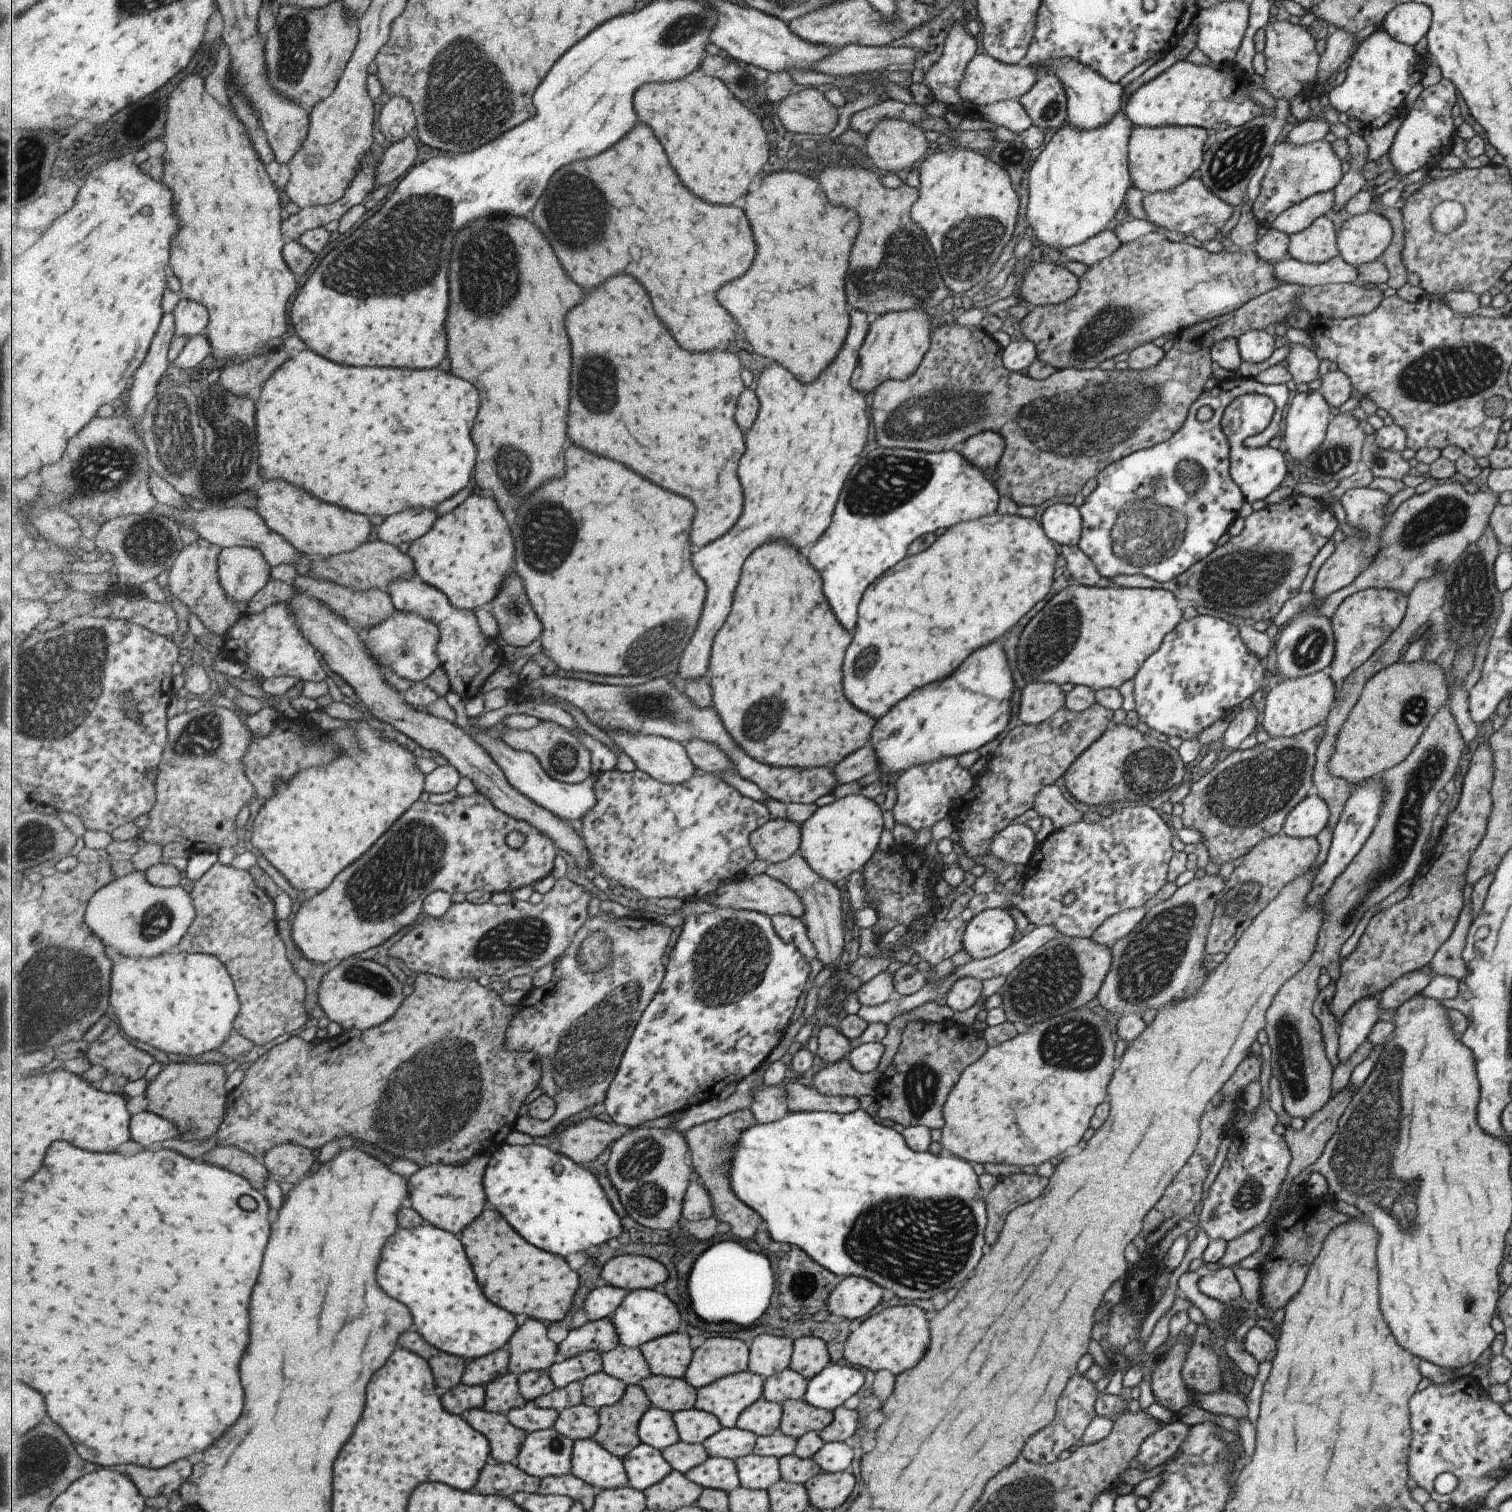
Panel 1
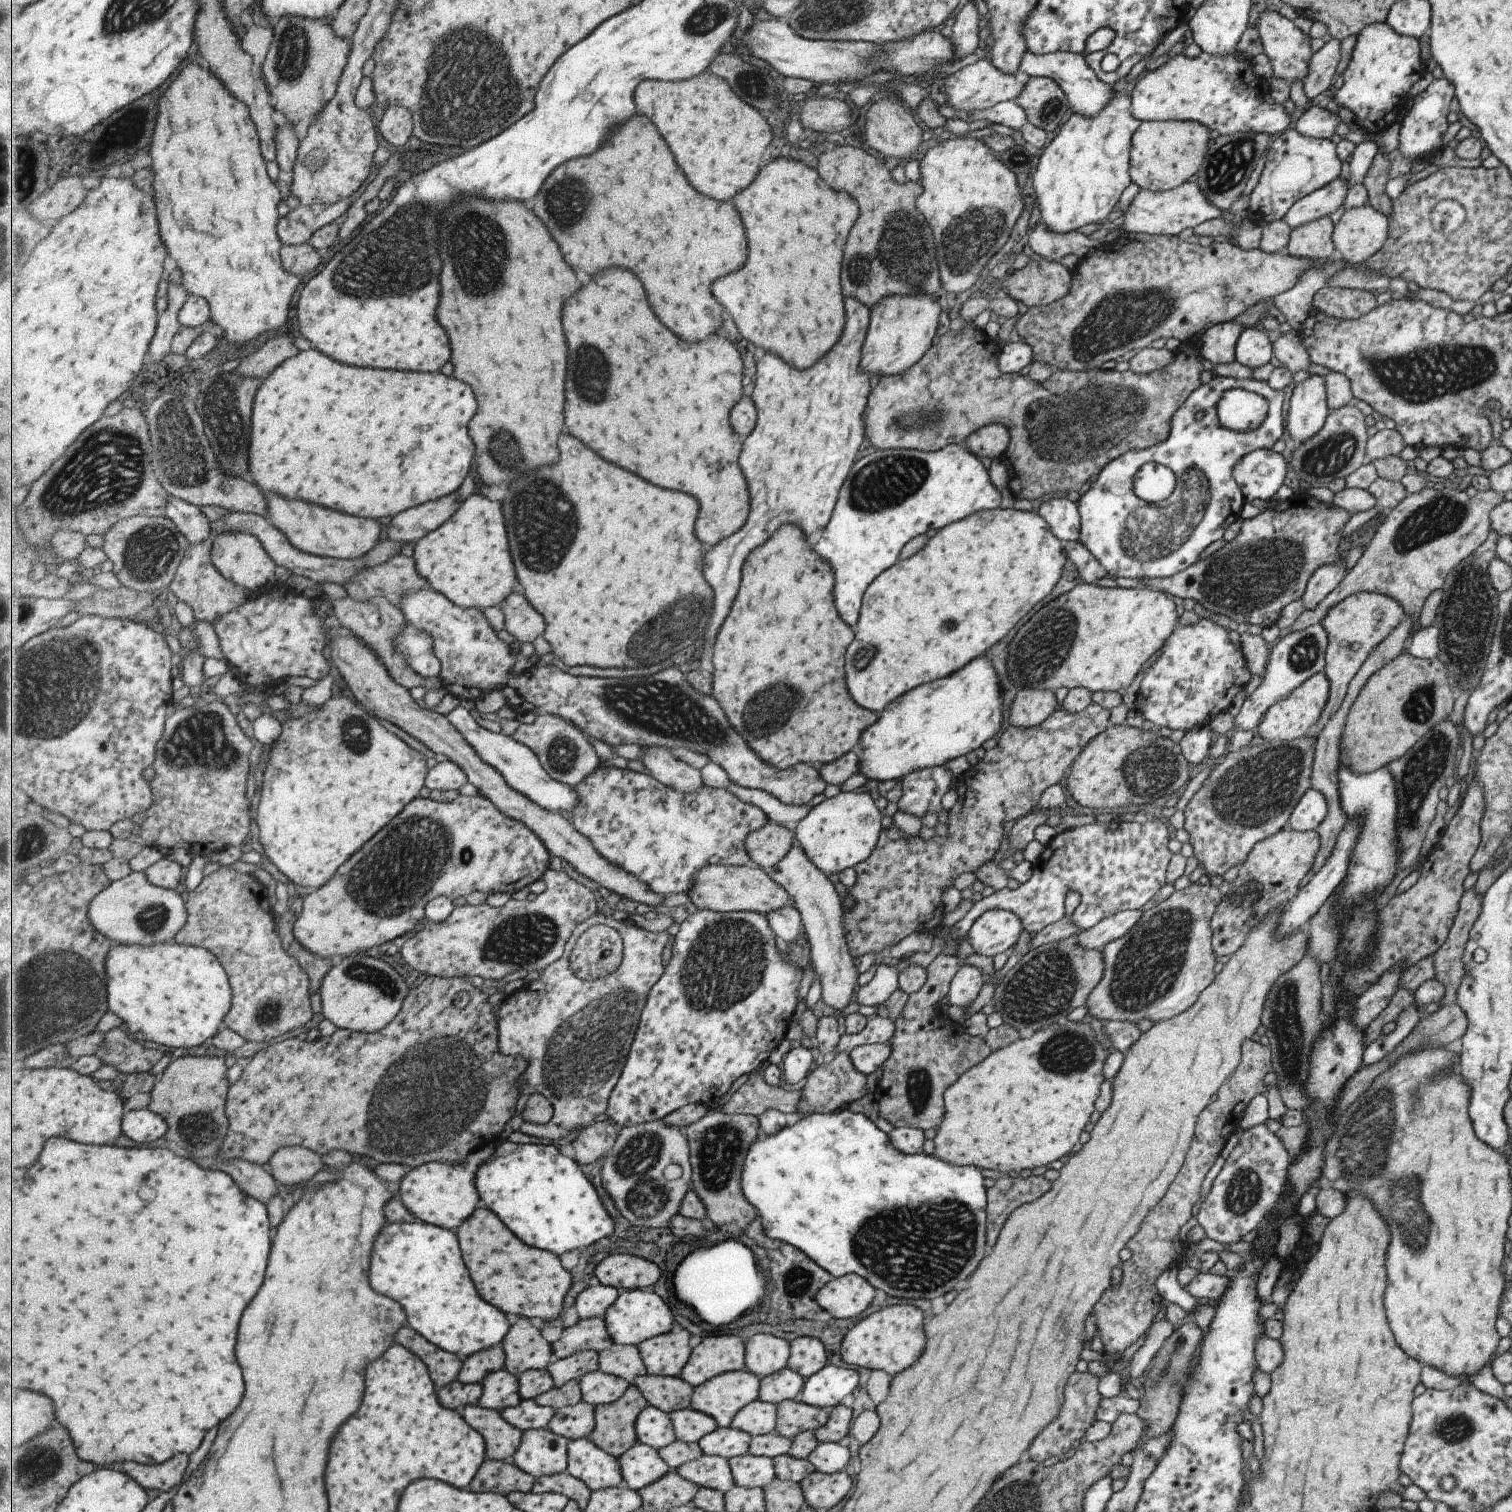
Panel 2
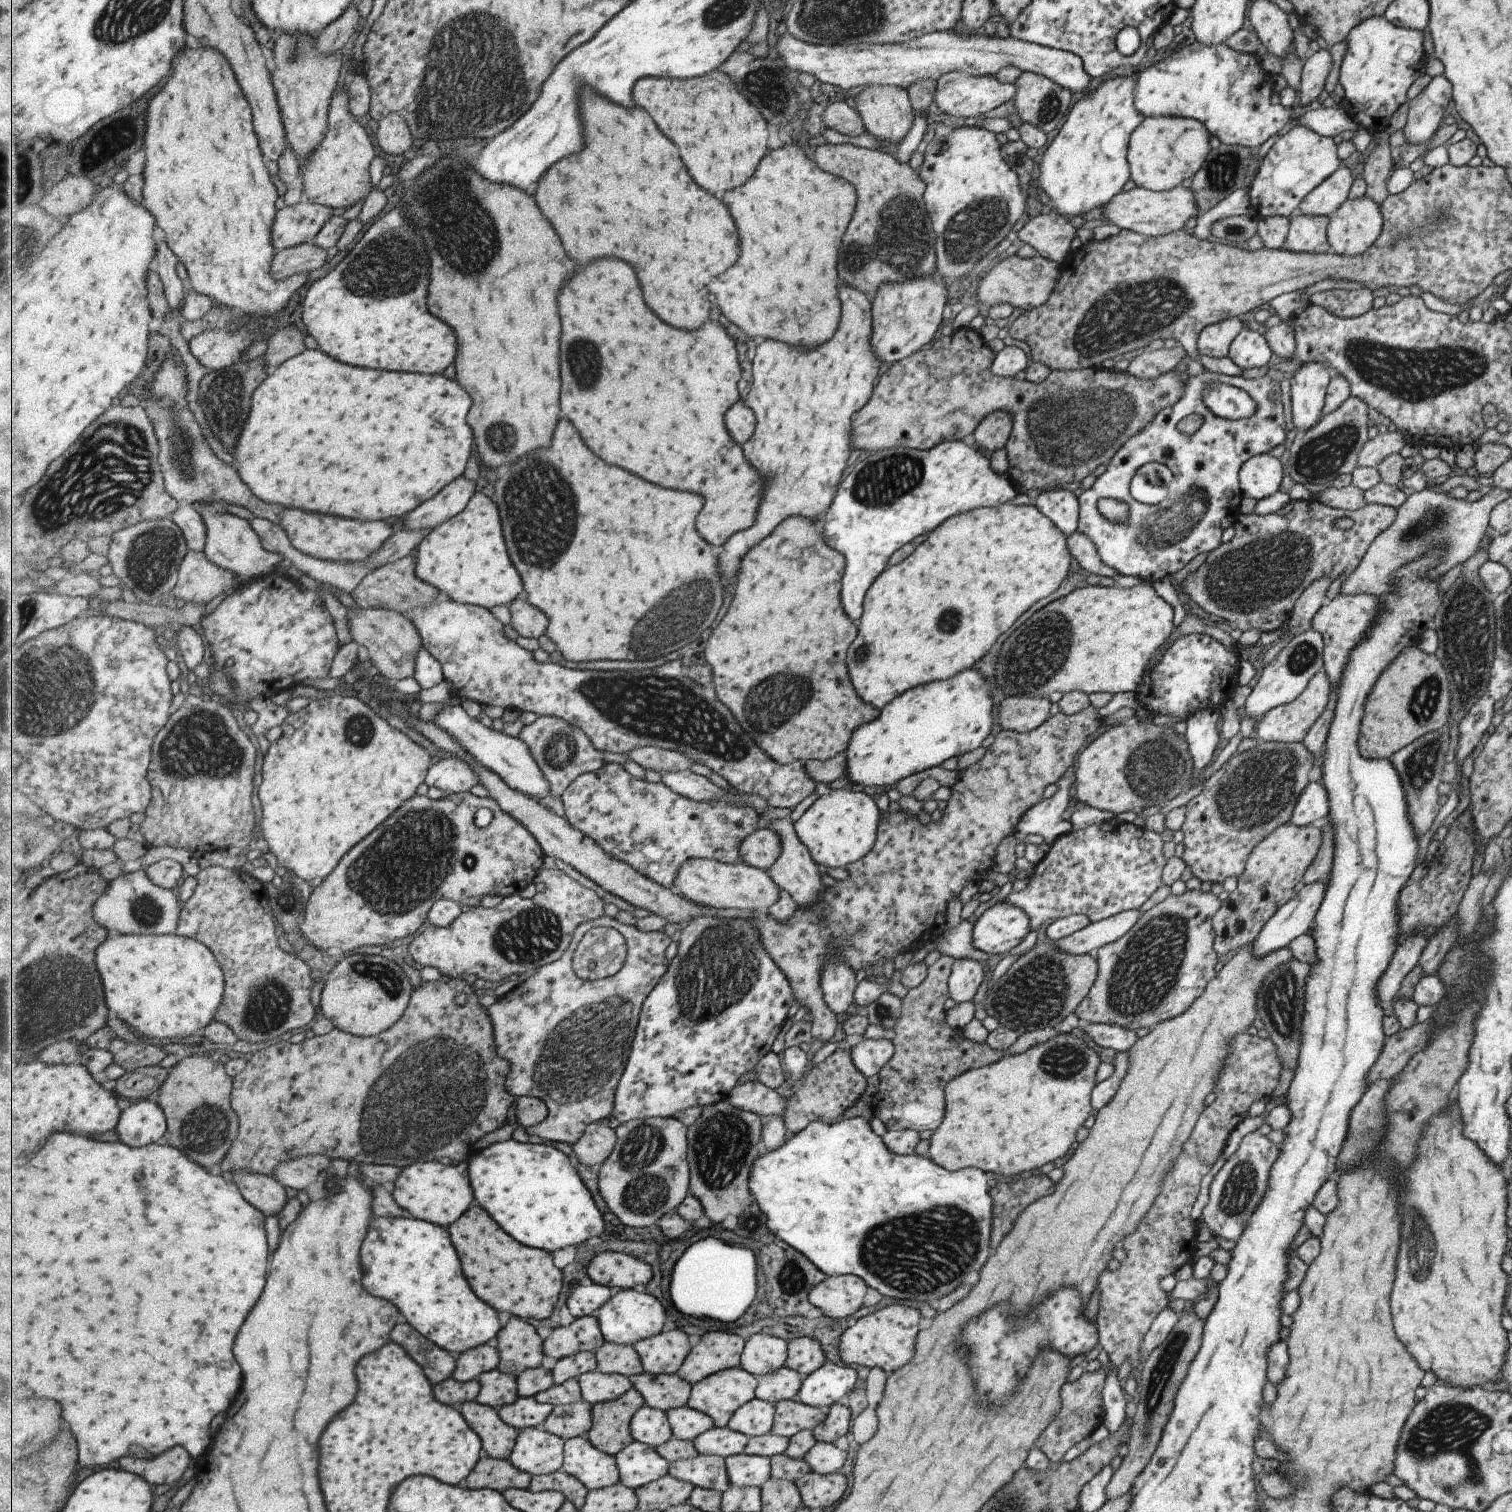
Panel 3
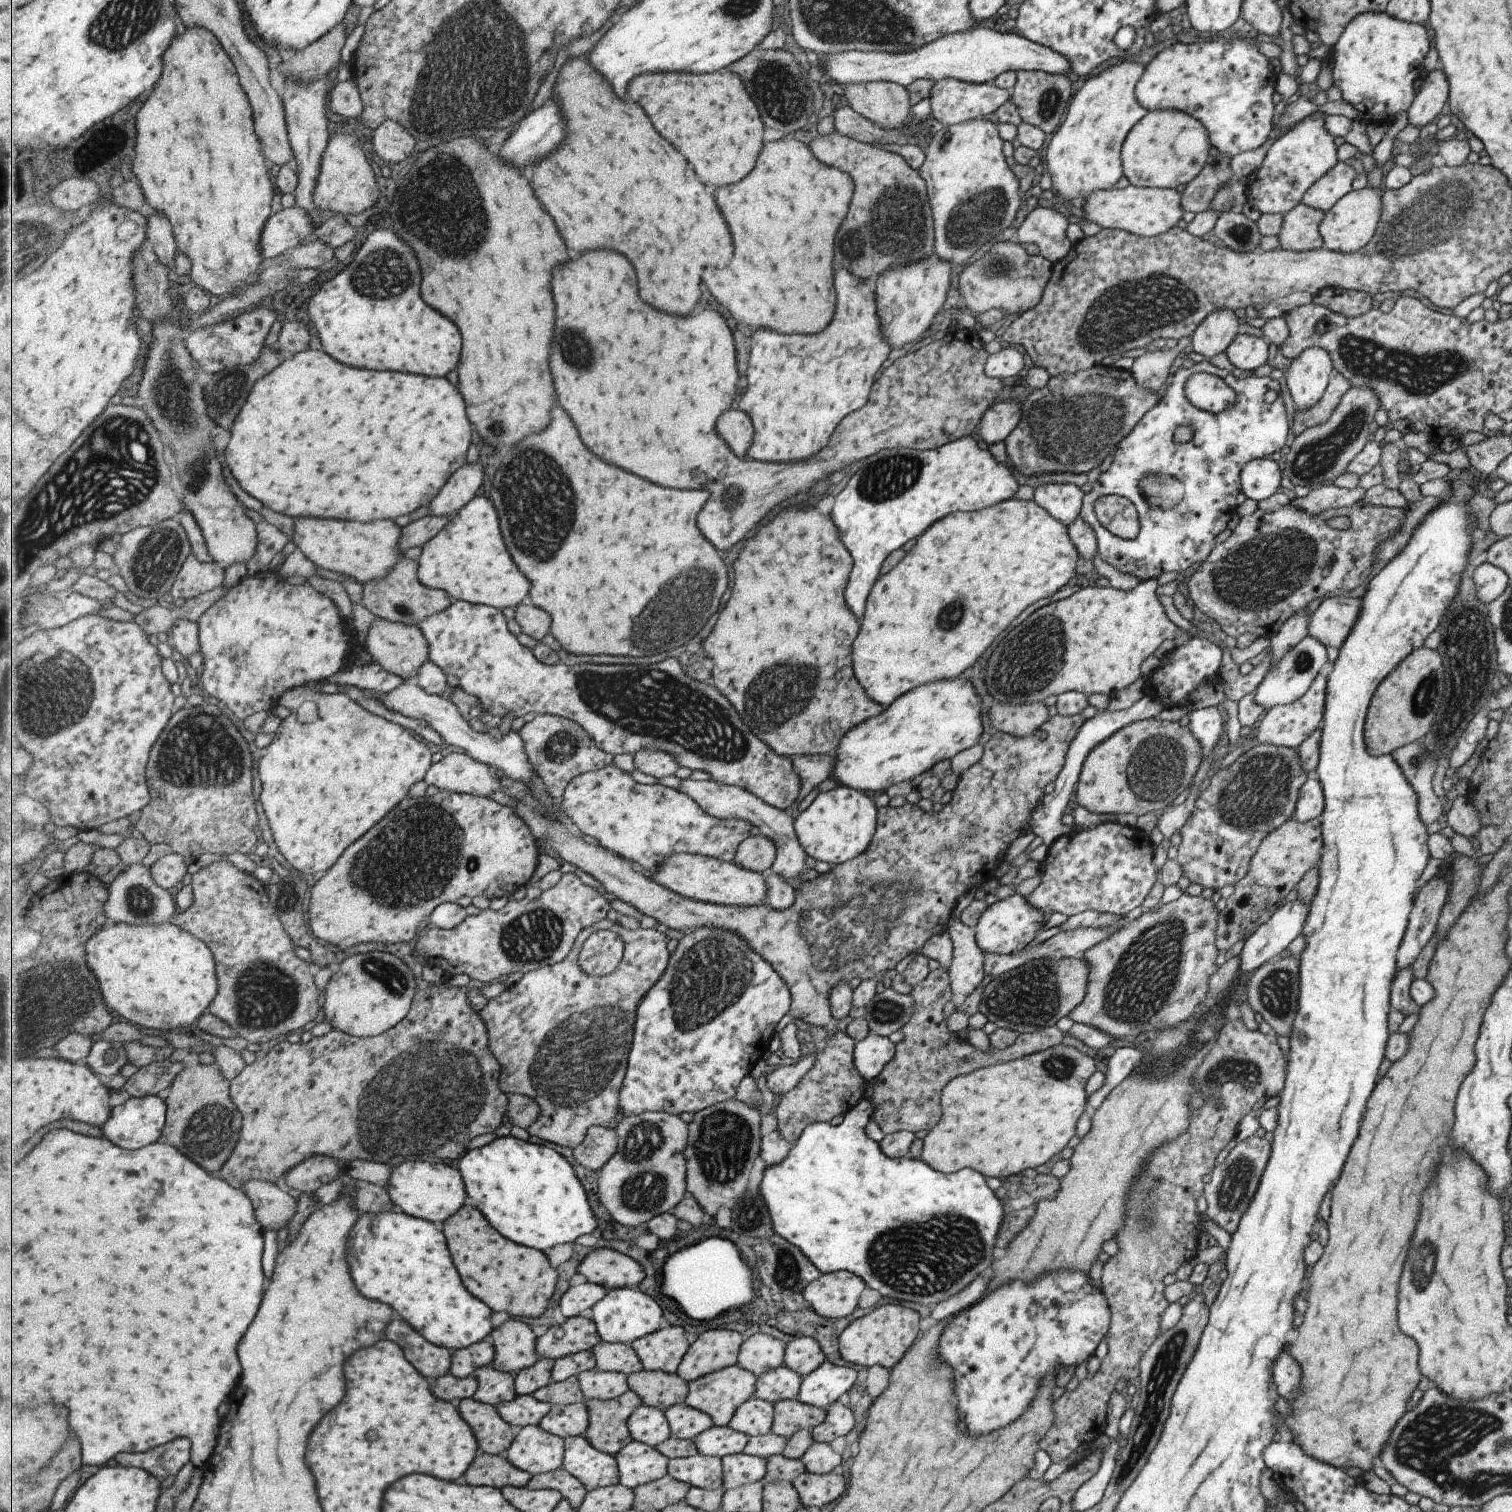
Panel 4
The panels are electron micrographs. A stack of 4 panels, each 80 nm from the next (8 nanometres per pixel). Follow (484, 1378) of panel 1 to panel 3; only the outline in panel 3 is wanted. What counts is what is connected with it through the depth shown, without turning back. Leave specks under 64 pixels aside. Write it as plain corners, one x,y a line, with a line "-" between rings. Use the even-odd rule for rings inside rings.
495,1342
482,1344
471,1351
457,1355
457,1366
454,1377
461,1382
479,1379
484,1372
492,1371
500,1366
500,1350

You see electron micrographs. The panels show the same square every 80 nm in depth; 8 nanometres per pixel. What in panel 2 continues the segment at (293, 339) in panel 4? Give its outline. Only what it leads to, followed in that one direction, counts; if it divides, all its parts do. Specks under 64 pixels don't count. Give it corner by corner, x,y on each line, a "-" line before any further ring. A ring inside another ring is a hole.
289,334
275,335
268,339
254,353
251,353
235,370
240,375
259,377
265,382
268,376
291,356
297,356
301,350
295,346
295,340

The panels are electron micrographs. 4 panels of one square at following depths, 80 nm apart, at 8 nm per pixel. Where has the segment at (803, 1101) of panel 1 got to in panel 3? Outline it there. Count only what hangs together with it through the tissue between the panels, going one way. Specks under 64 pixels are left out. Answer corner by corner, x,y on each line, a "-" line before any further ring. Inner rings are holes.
760,1080
746,1081
735,1086
726,1099
743,1111
762,1115
781,1115
786,1104
785,1098
777,1095

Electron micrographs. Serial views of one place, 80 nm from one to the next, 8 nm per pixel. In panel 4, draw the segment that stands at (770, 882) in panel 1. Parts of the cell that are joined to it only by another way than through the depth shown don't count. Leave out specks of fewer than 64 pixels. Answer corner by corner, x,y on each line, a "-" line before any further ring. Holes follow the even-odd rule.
677,853
667,857
649,878
684,897
718,905
750,907
765,903
768,888
764,873
750,871
735,862
702,854

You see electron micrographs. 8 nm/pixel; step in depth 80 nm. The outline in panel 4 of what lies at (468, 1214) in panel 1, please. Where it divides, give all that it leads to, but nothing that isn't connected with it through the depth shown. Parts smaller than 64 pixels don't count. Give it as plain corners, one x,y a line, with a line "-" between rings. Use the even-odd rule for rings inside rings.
405,1161
393,1168
386,1189
399,1210
439,1225
469,1202
461,1171
442,1161

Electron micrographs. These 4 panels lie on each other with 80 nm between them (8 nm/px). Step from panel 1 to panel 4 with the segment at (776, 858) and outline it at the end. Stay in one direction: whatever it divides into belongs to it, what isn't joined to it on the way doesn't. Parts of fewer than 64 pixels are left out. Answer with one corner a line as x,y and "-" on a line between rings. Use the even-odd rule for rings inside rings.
758,834
741,843
734,862
750,871
765,874
775,862
775,856
775,844
765,835

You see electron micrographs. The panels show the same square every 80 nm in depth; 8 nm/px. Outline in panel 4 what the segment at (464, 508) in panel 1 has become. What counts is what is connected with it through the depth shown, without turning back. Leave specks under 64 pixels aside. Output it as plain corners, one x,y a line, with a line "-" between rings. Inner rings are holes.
484,497
471,499
460,511
451,516
447,526
435,538
424,544
419,564
420,581
429,588
443,589
455,600
489,605
499,610
509,607
515,610
525,602
532,590
531,580
519,568
516,560
513,560
508,544
505,544
499,513
495,510
493,502

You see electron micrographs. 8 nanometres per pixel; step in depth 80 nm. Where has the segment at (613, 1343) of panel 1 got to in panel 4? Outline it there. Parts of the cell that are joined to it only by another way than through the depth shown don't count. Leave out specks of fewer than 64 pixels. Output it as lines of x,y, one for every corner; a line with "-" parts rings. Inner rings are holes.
577,1315
568,1318
562,1325
553,1325
537,1343
541,1357
553,1360
592,1349
601,1342
597,1325
593,1319

